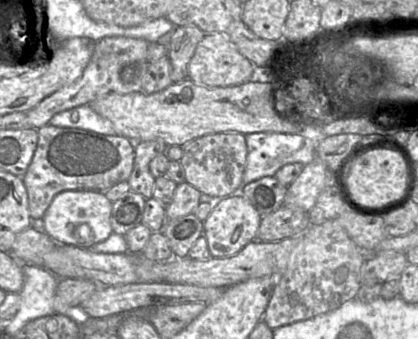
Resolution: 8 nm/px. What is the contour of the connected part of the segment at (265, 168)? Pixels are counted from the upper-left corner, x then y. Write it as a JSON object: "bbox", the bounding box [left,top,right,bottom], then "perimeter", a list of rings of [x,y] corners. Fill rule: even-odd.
{"bbox":[242,132,316,187],"perimeter":[[[259,132],[246,134],[245,138],[248,155],[243,174],[242,187],[260,178],[275,176],[276,172],[287,164],[301,163],[303,165],[308,165],[316,160],[315,133],[282,134]]]}

